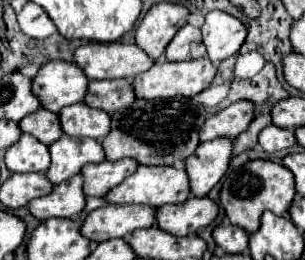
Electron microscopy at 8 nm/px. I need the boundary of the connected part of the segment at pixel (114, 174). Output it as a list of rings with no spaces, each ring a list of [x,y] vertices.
[[[123,158],[117,162],[103,160],[99,164],[87,164],[81,170],[83,192],[87,196],[103,196],[107,190],[121,184],[135,170],[137,170],[137,162],[131,158]]]

